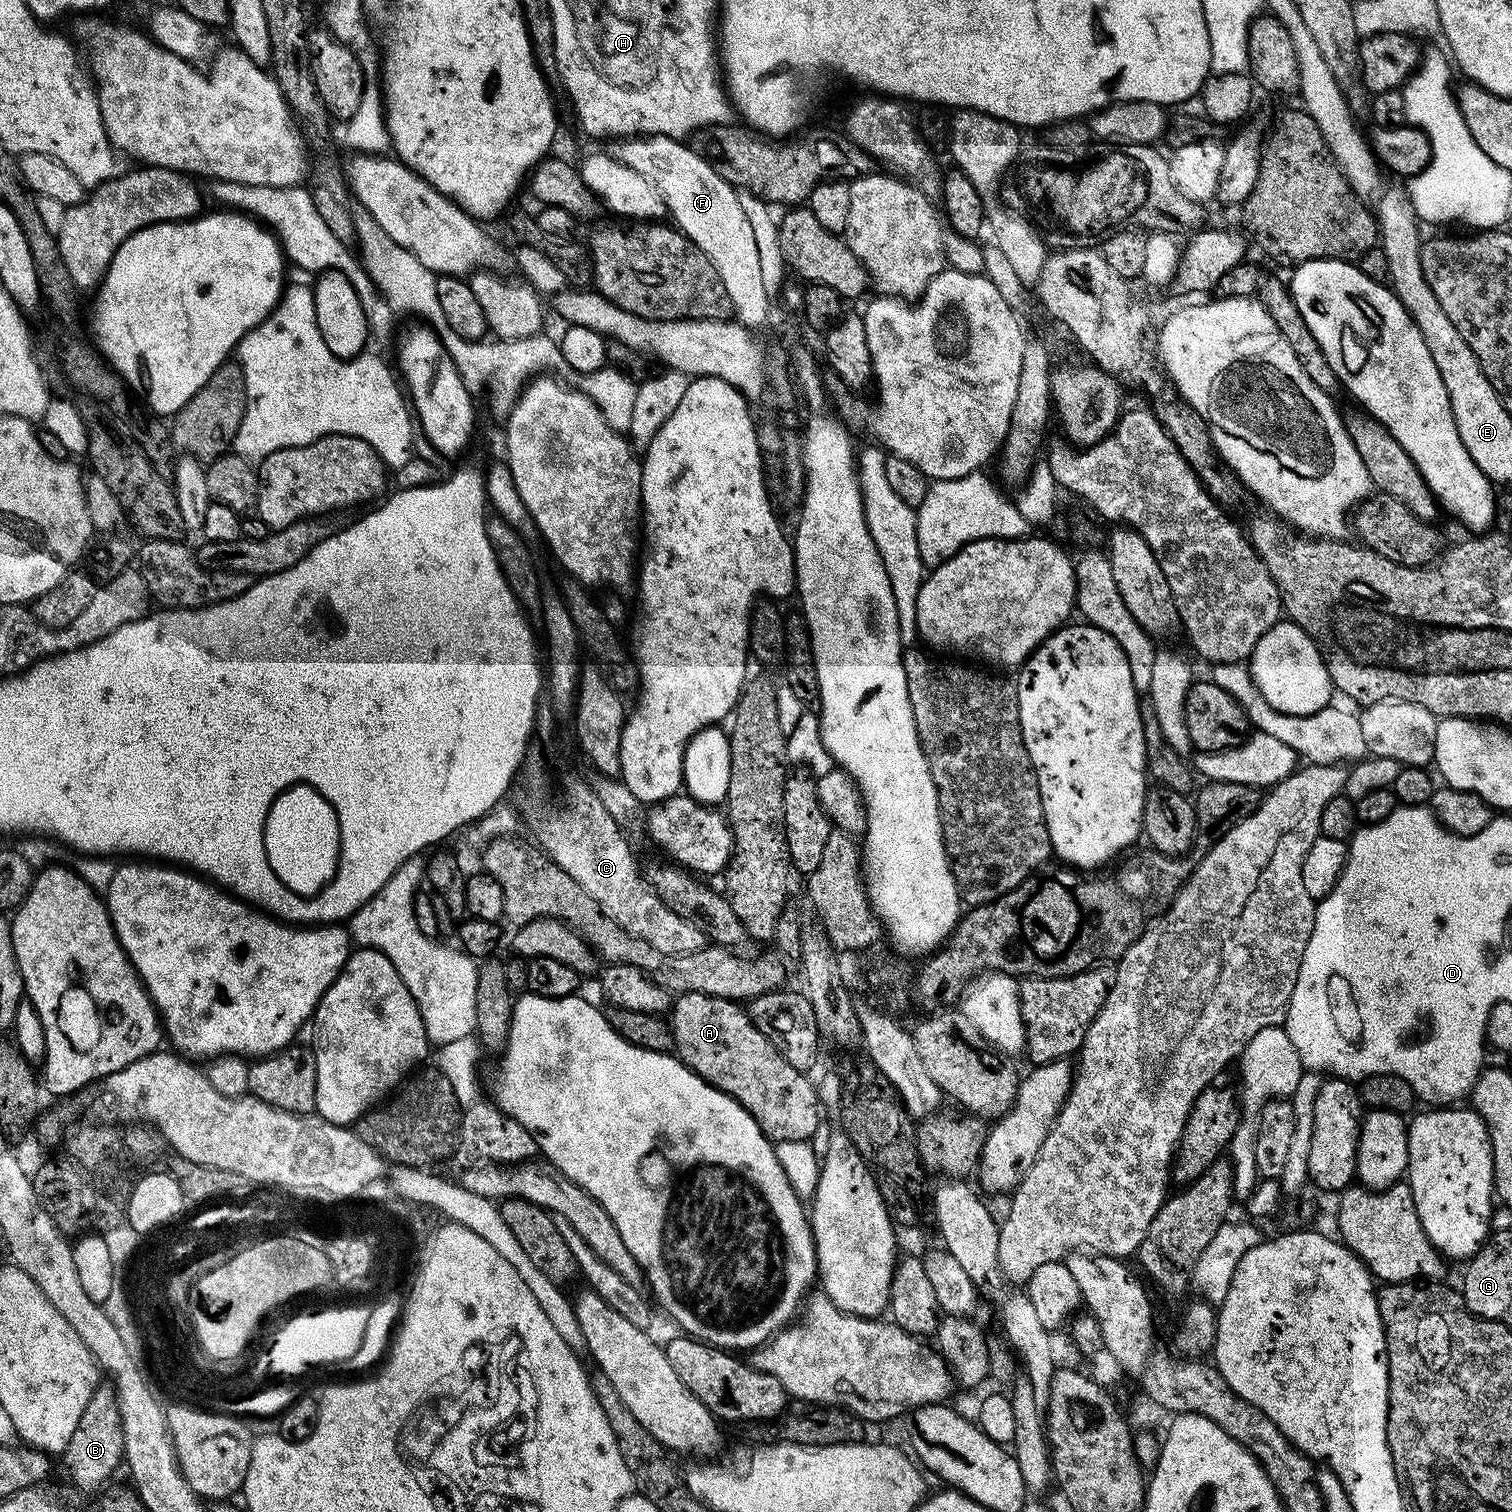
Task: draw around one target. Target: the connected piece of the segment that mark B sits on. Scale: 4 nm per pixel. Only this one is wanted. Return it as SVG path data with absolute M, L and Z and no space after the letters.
M101 1383L94 1390L90 1402L86 1402L86 1410L82 1410L82 1418L78 1418L78 1426L74 1426L74 1434L70 1434L70 1442L62 1453L62 1460L68 1467L68 1476L72 1484L82 1491L88 1492L91 1488L100 1488L116 1472L116 1467L121 1467L124 1460L124 1435L122 1434L122 1418L120 1405L116 1403L116 1390L111 1383Z

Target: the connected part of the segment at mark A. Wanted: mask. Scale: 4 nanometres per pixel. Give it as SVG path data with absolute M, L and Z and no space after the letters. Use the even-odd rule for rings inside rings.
M681 992L675 997L670 1009L670 1023L674 1042L675 1055L688 1069L701 1076L706 1083L718 1091L726 1093L734 1102L738 1102L758 1122L762 1134L773 1142L802 1142L811 1141L812 1135L820 1128L820 1097L817 1085L808 1081L809 1077L803 1072L794 1070L782 1054L768 1041L766 1034L754 1026L747 1011L737 1001L718 998L710 994L697 992Z

